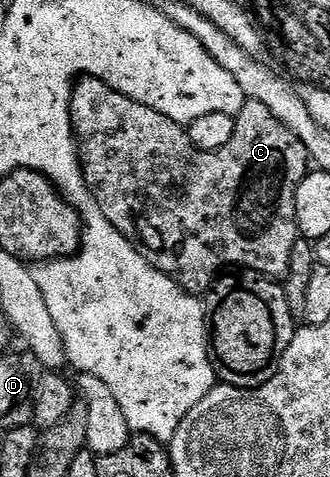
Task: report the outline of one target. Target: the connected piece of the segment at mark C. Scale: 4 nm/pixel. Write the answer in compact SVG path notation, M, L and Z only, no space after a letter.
M81 77L71 86L71 126L75 132L75 146L79 148L79 161L83 165L85 183L105 219L133 243L133 247L148 263L157 267L165 275L172 279L192 295L203 295L215 284L217 278L224 272L226 265L239 265L240 270L252 273L262 273L263 276L272 279L283 279L290 270L290 255L293 253L294 244L301 240L297 221L297 189L298 185L306 179L309 172L309 158L305 147L286 127L272 117L271 112L261 103L250 99L244 100L241 111L235 117L235 130L233 139L225 143L217 151L201 151L193 147L186 128L179 125L173 119L161 115L153 107L145 107L145 103L137 103L109 87L101 79L96 77Z

